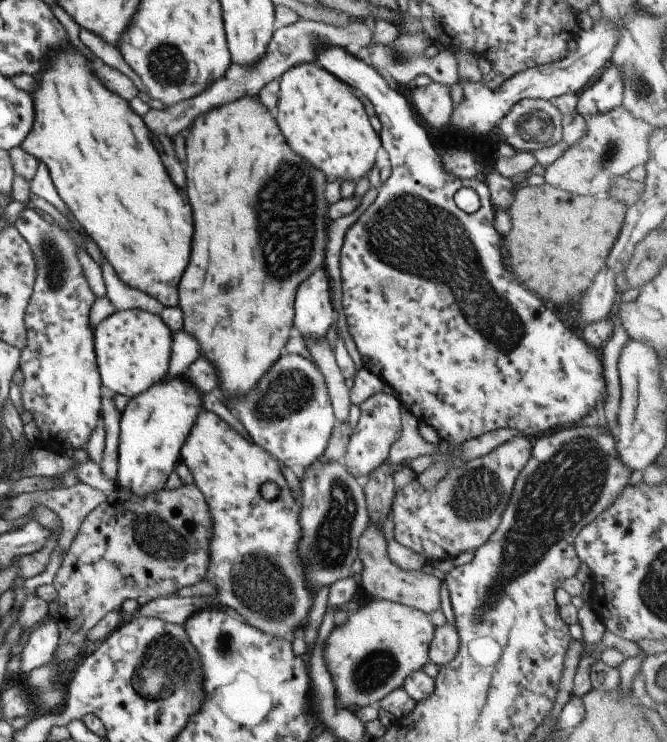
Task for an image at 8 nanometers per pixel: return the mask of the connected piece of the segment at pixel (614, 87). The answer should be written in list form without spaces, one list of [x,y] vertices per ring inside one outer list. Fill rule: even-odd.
[[[607,65],[605,72],[585,90],[577,93],[576,116],[587,118],[611,112],[621,105],[623,82],[614,66]]]

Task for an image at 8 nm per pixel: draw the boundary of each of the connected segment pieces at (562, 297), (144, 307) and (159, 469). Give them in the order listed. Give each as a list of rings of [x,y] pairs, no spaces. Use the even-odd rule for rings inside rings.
[[[547,183],[518,186],[509,208],[511,220],[515,222],[511,222],[511,232],[503,238],[511,276],[545,302],[553,300],[561,305],[571,298],[576,302],[603,268],[626,208],[606,194],[570,194]]]
[[[100,254],[100,259],[99,268],[105,286],[104,296],[113,304],[115,311],[142,310],[143,312],[155,314],[155,316],[160,314],[162,306],[153,296],[147,296],[145,292],[141,292],[137,290],[137,288],[125,286],[125,284],[115,276],[115,271],[111,268],[111,264],[107,262],[103,254]]]
[[[167,380],[167,382],[155,382],[145,392],[137,396],[129,397],[121,418],[119,418],[119,442],[114,448],[117,459],[116,486],[121,490],[131,492],[133,496],[147,496],[151,492],[157,492],[165,486],[167,476],[174,470],[174,466],[180,461],[179,450],[189,434],[189,428],[193,424],[193,418],[199,412],[199,394],[187,386],[183,380]]]

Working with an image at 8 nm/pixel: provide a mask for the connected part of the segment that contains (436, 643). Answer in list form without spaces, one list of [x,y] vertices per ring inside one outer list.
[[[445,622],[442,625],[434,626],[433,638],[429,642],[428,658],[438,667],[447,664],[458,649],[459,638],[456,627],[453,624]]]

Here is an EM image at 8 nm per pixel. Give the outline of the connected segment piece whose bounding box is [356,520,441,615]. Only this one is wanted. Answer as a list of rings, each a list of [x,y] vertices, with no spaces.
[[[367,520],[367,526],[357,542],[356,557],[361,561],[362,570],[356,579],[362,592],[367,592],[375,599],[398,602],[428,615],[433,610],[439,610],[441,602],[439,601],[438,578],[425,574],[421,570],[401,570],[399,566],[393,564],[387,556],[387,544],[383,538],[381,525],[373,524],[371,520]]]

